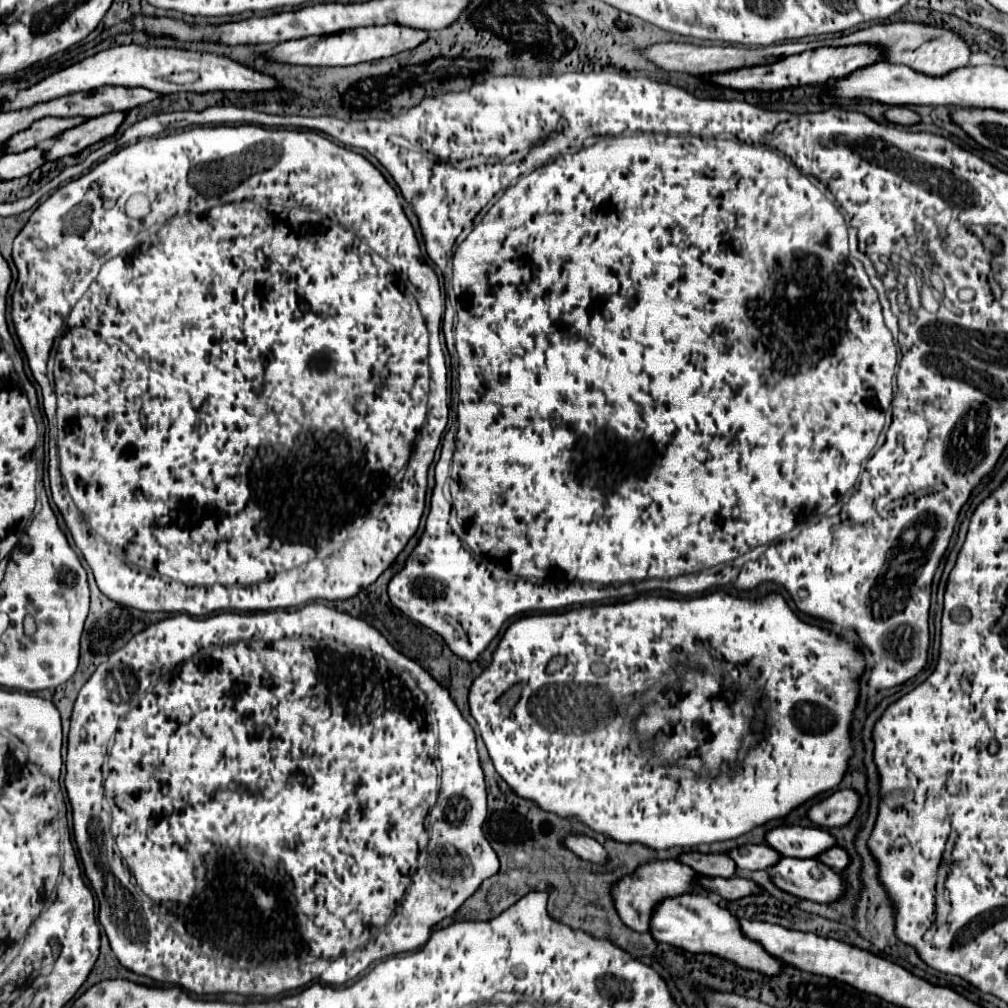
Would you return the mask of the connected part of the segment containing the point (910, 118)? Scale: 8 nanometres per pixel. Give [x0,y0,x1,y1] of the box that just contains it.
[885,107,921,125]

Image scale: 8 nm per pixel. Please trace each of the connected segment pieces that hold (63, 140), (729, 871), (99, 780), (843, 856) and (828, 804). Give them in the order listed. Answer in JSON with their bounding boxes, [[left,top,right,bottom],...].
[[47,113,127,159],[681,851,737,877],[65,603,499,998],[819,847,851,871],[809,789,859,827]]

